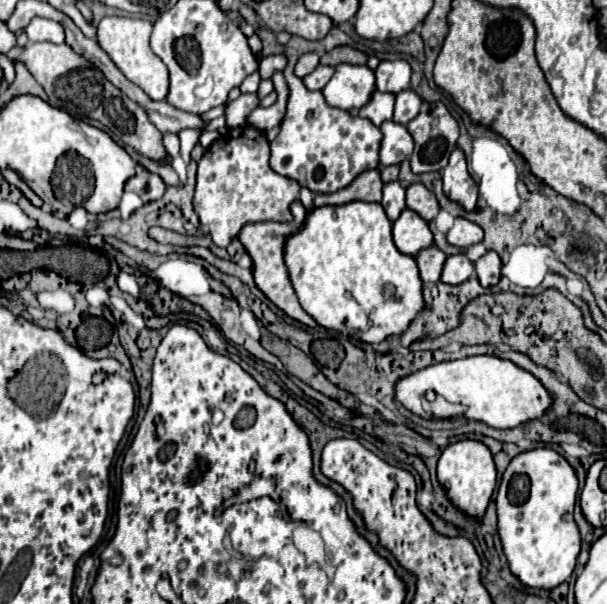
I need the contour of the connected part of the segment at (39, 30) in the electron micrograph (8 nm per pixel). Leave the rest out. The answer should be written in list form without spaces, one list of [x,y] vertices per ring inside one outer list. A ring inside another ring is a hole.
[[[34,18],[26,28],[26,34],[30,42],[54,42],[54,44],[64,42],[64,28],[58,22],[46,18]]]

